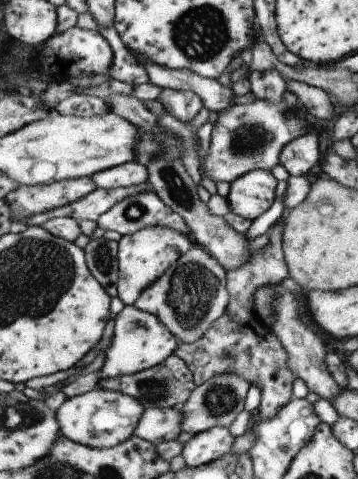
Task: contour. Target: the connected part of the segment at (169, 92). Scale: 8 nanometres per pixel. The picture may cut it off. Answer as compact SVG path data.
M156 89L155 97L165 107L167 113L184 122L195 119L205 106L202 97L189 90Z

